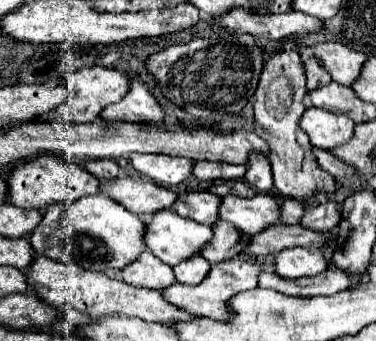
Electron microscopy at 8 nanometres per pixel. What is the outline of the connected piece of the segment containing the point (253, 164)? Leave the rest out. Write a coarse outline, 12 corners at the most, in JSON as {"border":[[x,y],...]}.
{"border":[[250,152],[244,180],[260,192],[272,192],[270,162]]}

